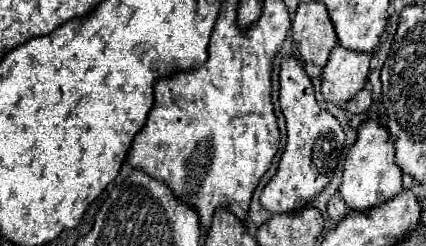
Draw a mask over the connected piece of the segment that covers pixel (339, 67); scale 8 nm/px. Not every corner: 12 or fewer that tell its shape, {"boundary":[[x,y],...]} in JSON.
{"boundary":[[336,45],[322,69],[322,95],[344,107],[364,89],[370,55]]}

